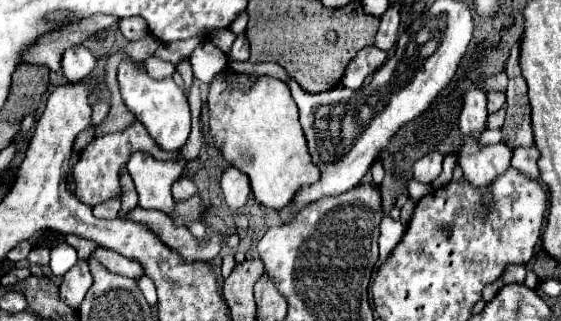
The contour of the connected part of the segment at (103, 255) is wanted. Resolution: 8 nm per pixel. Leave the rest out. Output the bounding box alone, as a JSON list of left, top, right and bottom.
[90,246,144,278]

